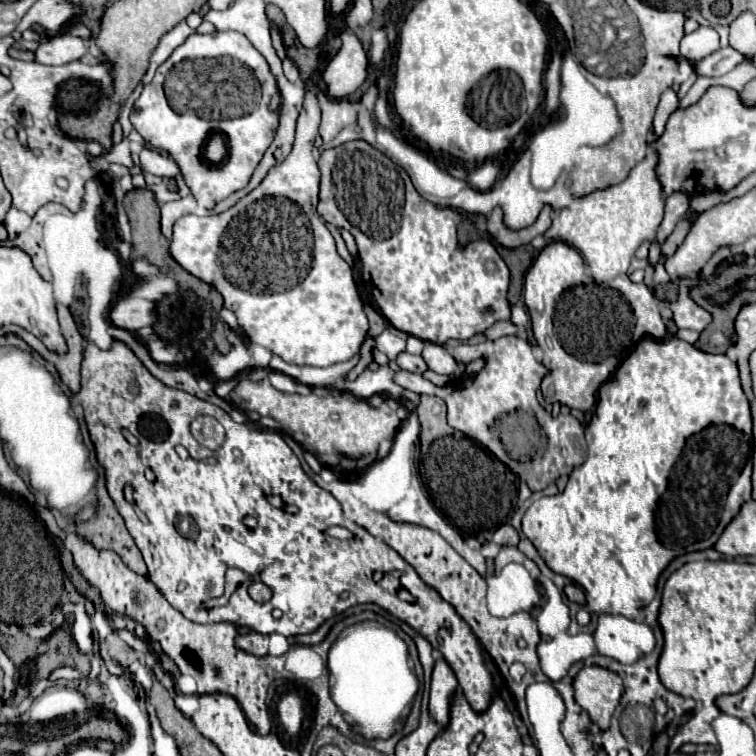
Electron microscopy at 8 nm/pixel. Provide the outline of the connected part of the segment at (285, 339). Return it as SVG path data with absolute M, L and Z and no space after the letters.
M308 81L304 89L306 99L298 117L292 153L280 165L272 167L266 179L228 211L210 217L180 217L170 239L170 253L180 267L220 291L226 303L224 307L236 313L240 327L252 343L272 351L292 365L328 367L358 355L364 339L368 337L368 317L364 313L352 269L338 255L336 241L322 217L316 213L316 199L314 193L310 193L318 191L320 185L320 171L312 157L320 125L320 105L316 99L320 85L316 81Z

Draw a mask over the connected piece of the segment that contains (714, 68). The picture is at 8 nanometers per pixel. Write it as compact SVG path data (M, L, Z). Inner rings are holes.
M726 47L726 49L714 51L712 55L700 59L700 61L694 61L690 65L696 71L696 75L700 75L700 77L720 77L720 75L728 73L730 69L734 69L742 59L744 57L736 49Z

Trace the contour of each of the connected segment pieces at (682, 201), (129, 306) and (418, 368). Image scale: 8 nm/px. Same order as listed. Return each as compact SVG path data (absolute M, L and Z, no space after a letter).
M670 193L666 197L666 215L664 215L662 225L658 227L656 241L660 241L660 243L666 241L666 237L672 233L676 221L680 221L686 215L690 201L692 201L692 197L688 193Z
M120 297L114 301L108 317L110 317L112 325L134 333L134 331L154 323L156 313L154 313L152 301L134 299L134 297Z
M402 351L398 357L396 357L396 363L400 369L404 371L412 371L412 373L424 373L428 367L424 363L424 359L420 355L410 355L406 351Z

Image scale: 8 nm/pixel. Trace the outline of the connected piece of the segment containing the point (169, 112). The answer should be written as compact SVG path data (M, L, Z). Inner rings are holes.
M214 31L210 35L200 33L190 35L168 57L168 61L158 67L152 83L144 87L140 99L134 103L130 121L134 129L144 137L144 141L166 151L174 159L194 199L202 207L212 209L222 199L248 185L264 151L274 141L278 111L280 111L278 81L272 75L266 59L254 49L246 35L236 31ZM212 133L220 133L228 145L228 157L220 165L210 165L204 159L204 145Z

